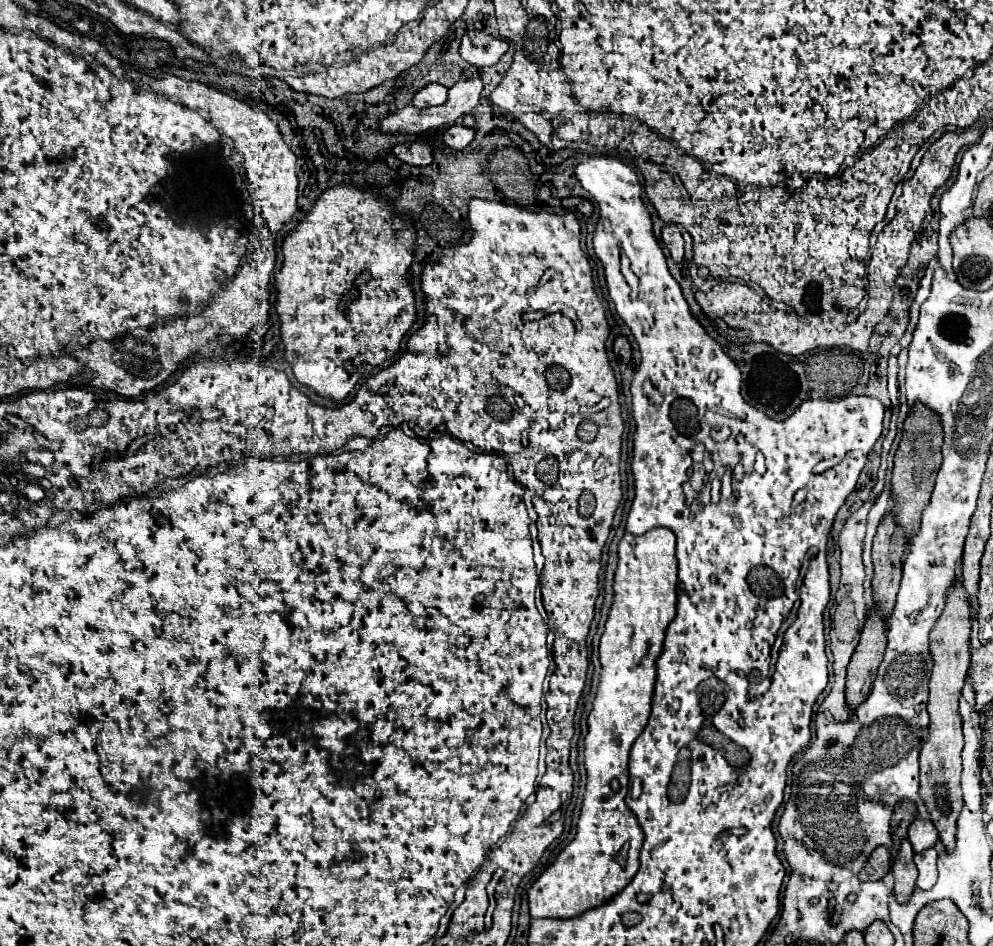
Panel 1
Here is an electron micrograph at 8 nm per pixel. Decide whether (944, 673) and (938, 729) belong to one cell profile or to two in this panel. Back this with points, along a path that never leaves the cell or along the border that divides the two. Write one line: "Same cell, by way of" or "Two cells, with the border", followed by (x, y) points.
Same cell, by way of (941, 701)

